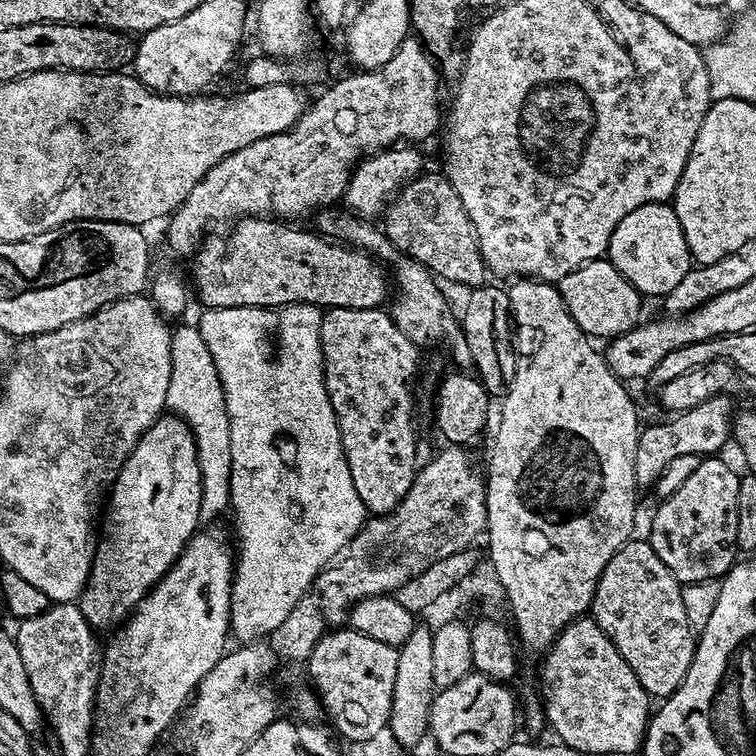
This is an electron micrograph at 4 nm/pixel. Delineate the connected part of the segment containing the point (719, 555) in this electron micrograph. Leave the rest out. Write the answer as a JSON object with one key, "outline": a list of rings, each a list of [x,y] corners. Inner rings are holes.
{"outline":[[[720,458],[701,459],[700,465],[674,494],[661,499],[652,516],[652,549],[681,585],[720,580],[738,556],[738,486],[740,476]]]}

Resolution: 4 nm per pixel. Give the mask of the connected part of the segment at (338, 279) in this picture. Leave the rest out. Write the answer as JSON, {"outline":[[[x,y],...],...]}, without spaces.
{"outline":[[[245,216],[231,225],[232,233],[225,240],[216,240],[209,248],[201,247],[195,257],[197,260],[194,292],[195,295],[196,292],[200,295],[203,307],[209,309],[250,306],[279,310],[286,304],[315,304],[321,310],[333,308],[376,310],[383,305],[380,303],[384,299],[385,301],[389,299],[389,277],[371,255],[343,243],[333,242],[315,231],[312,233],[304,228],[291,228],[288,224],[291,223],[279,222],[274,218]]]}

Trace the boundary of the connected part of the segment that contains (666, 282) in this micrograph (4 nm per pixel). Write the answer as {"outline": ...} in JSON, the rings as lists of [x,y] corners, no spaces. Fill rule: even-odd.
{"outline":[[[668,202],[647,204],[638,206],[638,210],[630,210],[630,214],[626,214],[626,218],[614,226],[606,256],[644,298],[663,298],[673,292],[694,264],[692,255],[688,253],[682,226],[676,217],[676,209]]]}

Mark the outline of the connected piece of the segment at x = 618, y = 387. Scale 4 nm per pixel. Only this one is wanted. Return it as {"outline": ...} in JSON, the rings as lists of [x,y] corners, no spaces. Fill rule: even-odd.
{"outline":[[[516,278],[507,285],[508,302],[511,311],[520,320],[536,327],[536,349],[528,360],[528,365],[517,367],[516,377],[508,387],[508,395],[503,397],[500,408],[500,425],[496,428],[496,441],[492,444],[492,457],[488,460],[486,468],[486,483],[488,485],[488,527],[486,541],[488,540],[488,556],[490,565],[497,572],[501,585],[504,587],[503,599],[508,599],[512,607],[512,620],[514,636],[519,647],[528,652],[547,653],[554,641],[560,637],[560,631],[567,624],[579,620],[591,609],[592,599],[596,593],[596,584],[600,581],[602,570],[606,570],[606,562],[614,558],[614,554],[623,544],[633,539],[632,527],[636,524],[636,492],[638,485],[634,474],[634,462],[638,450],[638,438],[642,431],[642,423],[636,417],[636,404],[627,392],[625,385],[608,368],[603,355],[598,351],[587,332],[583,332],[574,322],[574,318],[566,310],[564,299],[560,296],[559,287],[555,283],[531,278]]]}

